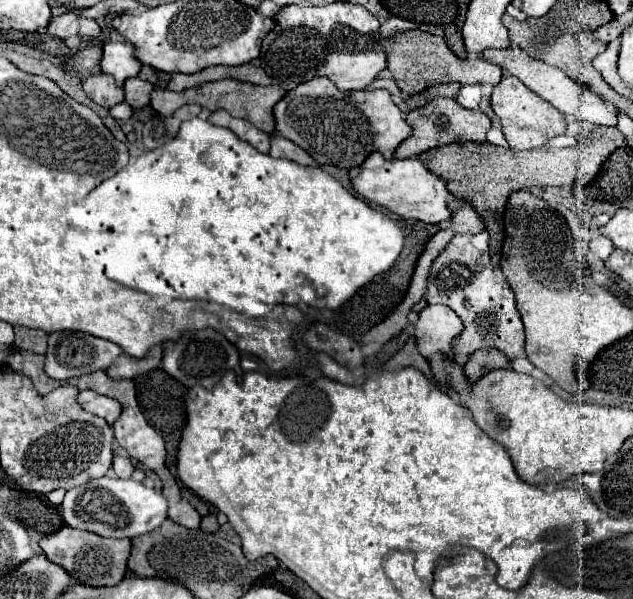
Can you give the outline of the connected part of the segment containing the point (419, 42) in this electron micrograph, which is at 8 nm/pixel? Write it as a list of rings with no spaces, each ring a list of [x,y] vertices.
[[[409,29],[395,33],[389,39],[383,39],[383,49],[387,53],[387,69],[393,73],[393,81],[403,93],[419,93],[431,85],[439,83],[479,83],[479,85],[497,85],[501,81],[501,69],[481,57],[477,59],[459,59],[451,53],[443,37]]]

